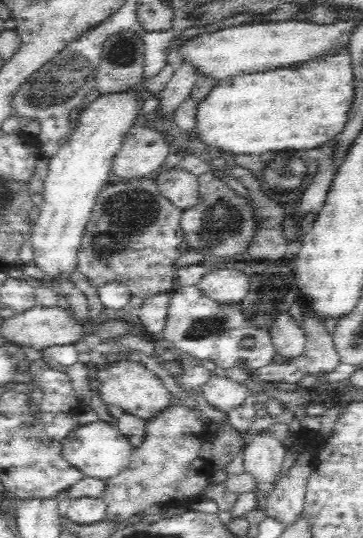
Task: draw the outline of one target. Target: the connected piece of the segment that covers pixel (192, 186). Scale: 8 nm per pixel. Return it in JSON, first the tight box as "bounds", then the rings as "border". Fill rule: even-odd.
{"bounds":[155,169,200,211],"border":[[[170,169],[155,179],[163,197],[182,211],[192,209],[200,201],[199,177],[182,169]]]}

